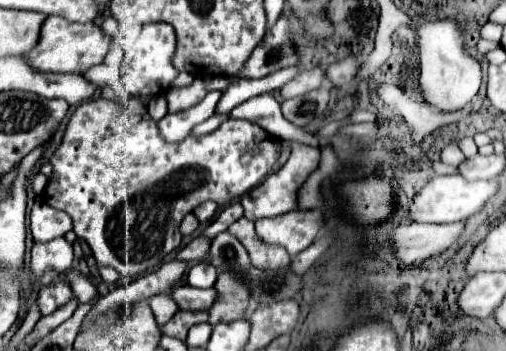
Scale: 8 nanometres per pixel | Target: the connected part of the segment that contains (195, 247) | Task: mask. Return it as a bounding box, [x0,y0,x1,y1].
[175,237,209,263]

